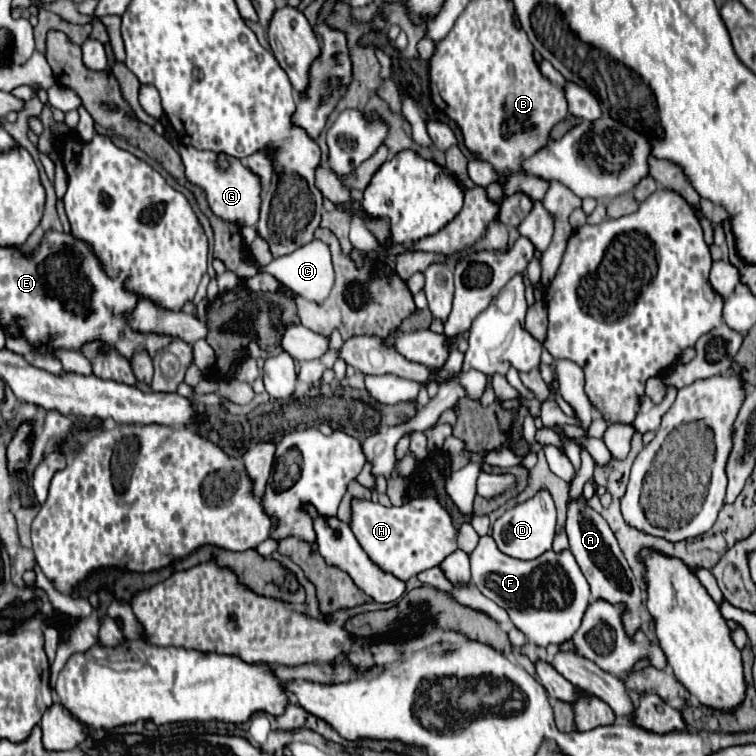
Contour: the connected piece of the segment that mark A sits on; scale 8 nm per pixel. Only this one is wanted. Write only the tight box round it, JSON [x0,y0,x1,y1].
[566,498,644,636]

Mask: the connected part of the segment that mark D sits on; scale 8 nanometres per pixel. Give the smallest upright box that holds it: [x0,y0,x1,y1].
[492,490,556,560]

